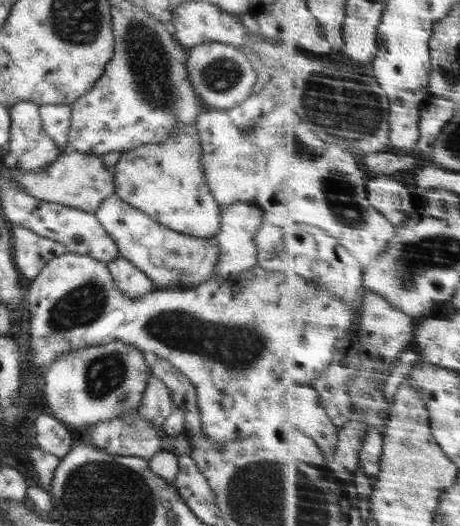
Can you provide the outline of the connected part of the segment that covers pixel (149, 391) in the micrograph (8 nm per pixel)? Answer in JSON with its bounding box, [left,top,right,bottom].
[136,373,175,428]

